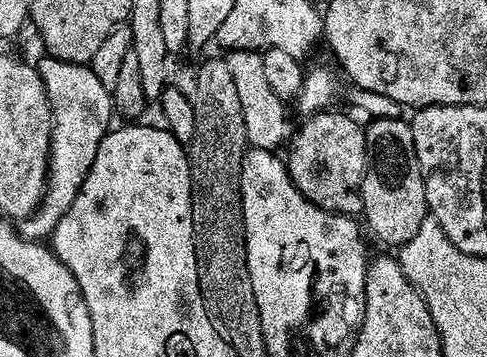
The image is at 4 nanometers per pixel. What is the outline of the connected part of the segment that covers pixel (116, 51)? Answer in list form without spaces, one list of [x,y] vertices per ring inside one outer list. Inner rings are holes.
[[[120,27],[103,43],[96,57],[93,58],[91,66],[64,63],[62,59],[52,57],[45,57],[45,60],[39,63],[41,80],[45,83],[49,104],[53,110],[53,149],[49,153],[49,185],[45,188],[45,197],[41,200],[41,206],[37,208],[33,218],[27,223],[30,231],[28,234],[34,240],[48,240],[52,236],[53,230],[59,225],[59,221],[63,221],[63,217],[67,217],[67,209],[71,209],[71,205],[75,205],[75,197],[79,197],[79,189],[83,189],[83,181],[87,181],[87,173],[91,173],[91,169],[95,165],[99,145],[111,130],[109,122],[115,119],[111,90],[118,84],[123,61],[130,50],[132,50],[132,34],[128,28]]]

